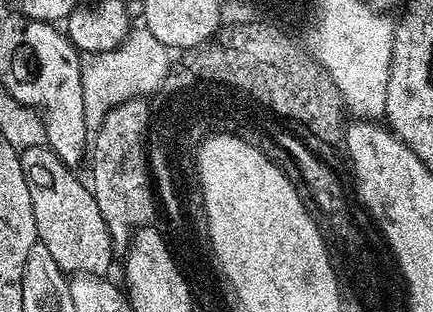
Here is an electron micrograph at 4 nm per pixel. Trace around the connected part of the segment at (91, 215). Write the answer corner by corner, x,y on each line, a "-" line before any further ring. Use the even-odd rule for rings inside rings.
30,145
21,152
28,197
32,197
32,217
36,217
38,242
52,253
52,261
70,277
102,277
114,259
116,244
101,217
94,192
73,175
49,146

